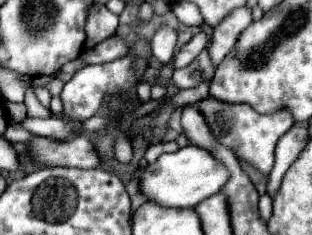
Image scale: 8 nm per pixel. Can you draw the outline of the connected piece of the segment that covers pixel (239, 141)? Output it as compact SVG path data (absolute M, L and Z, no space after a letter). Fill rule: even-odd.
M212 97L202 99L198 103L198 109L202 111L202 115L206 117L212 133L216 135L216 139L222 145L230 147L238 155L238 159L244 159L244 161L252 163L266 177L270 175L272 165L274 165L276 143L284 135L284 131L288 131L294 125L294 121L292 121L288 111L278 111L278 113L272 113L272 115L260 115L250 105L244 105L244 103L242 105L220 103L220 101L212 99Z

